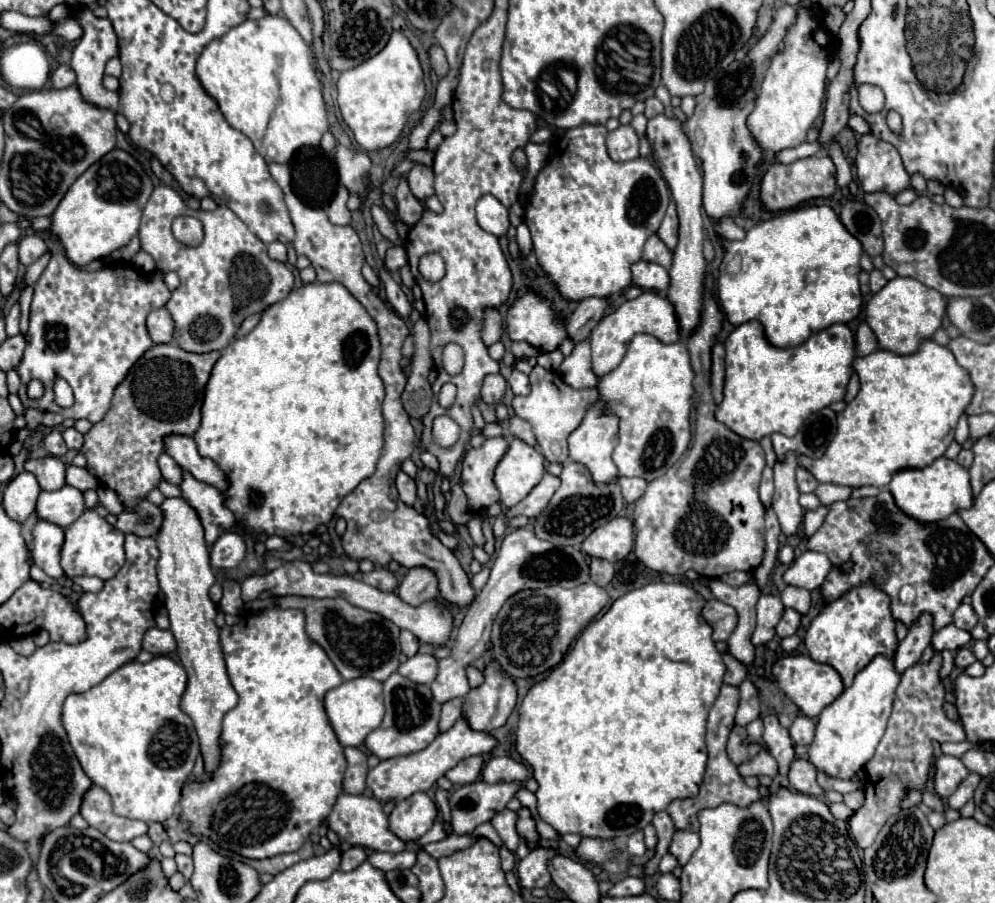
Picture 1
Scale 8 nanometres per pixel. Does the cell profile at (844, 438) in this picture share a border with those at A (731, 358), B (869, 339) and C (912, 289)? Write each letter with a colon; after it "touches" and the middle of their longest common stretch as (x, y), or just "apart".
A: touches (851, 365)
B: touches (867, 354)
C: touches (905, 355)

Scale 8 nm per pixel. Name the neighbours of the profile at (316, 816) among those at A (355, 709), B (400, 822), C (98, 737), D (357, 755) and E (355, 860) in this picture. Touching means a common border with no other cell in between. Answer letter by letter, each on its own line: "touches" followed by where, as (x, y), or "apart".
A: touches (327, 714)
B: apart
C: touches (180, 794)
D: touches (345, 768)
E: apart

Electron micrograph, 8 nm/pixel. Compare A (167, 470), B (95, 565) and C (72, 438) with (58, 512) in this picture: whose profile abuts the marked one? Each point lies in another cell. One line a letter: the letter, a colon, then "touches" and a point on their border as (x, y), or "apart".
A: apart
B: touches (75, 520)
C: apart

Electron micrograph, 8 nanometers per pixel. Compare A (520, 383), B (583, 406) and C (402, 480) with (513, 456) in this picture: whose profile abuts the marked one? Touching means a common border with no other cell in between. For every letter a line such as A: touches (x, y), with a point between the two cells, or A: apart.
A: apart
B: touches (542, 454)
C: apart

